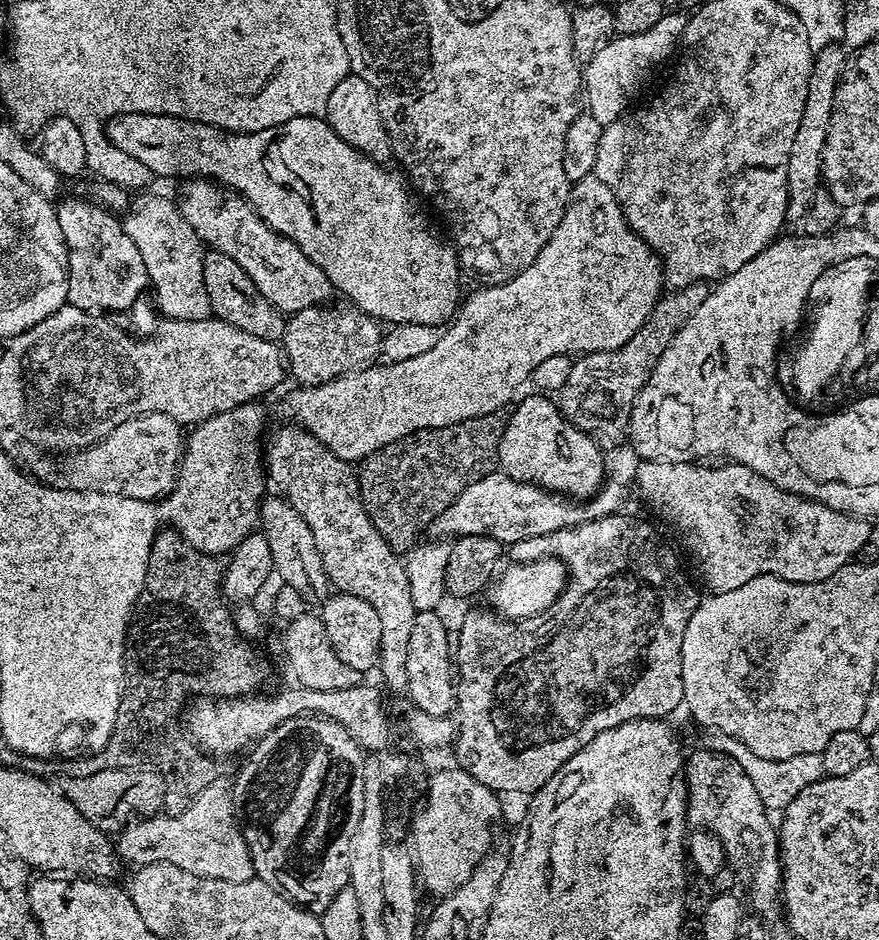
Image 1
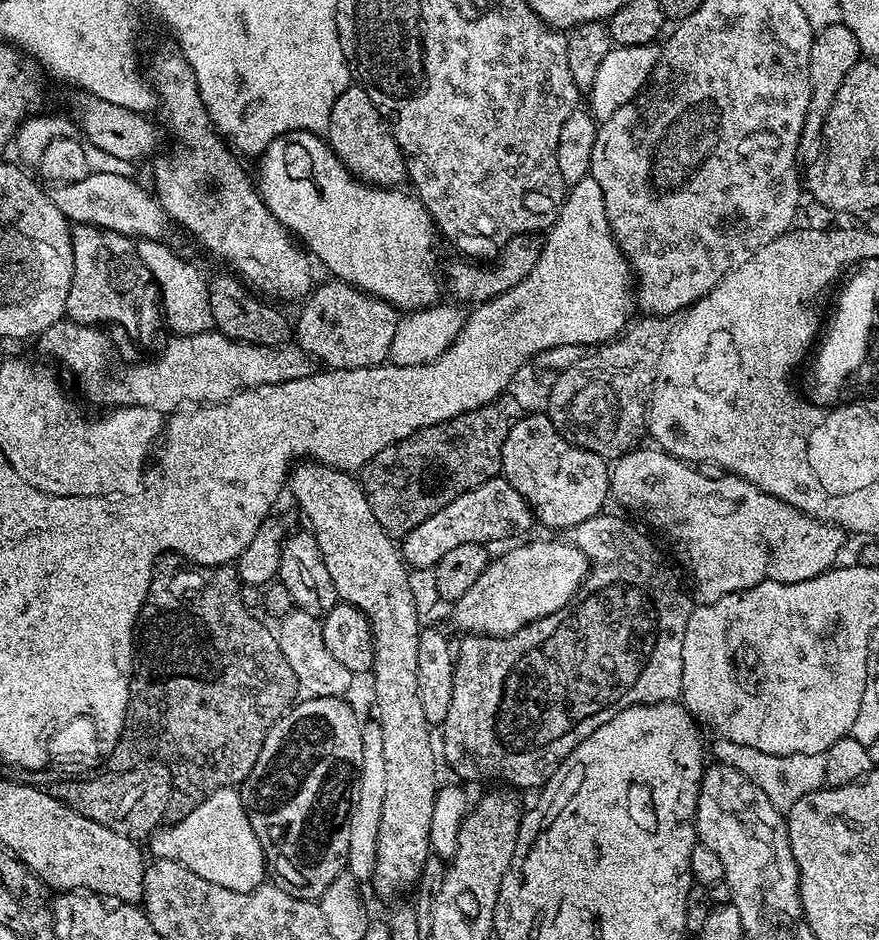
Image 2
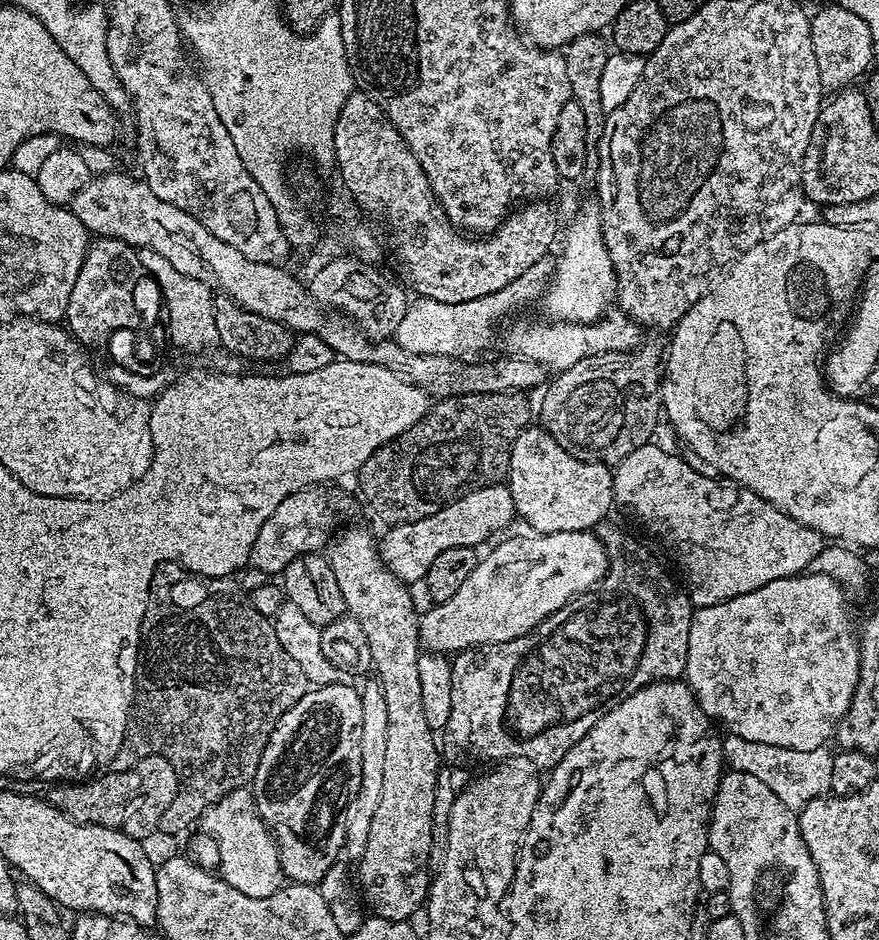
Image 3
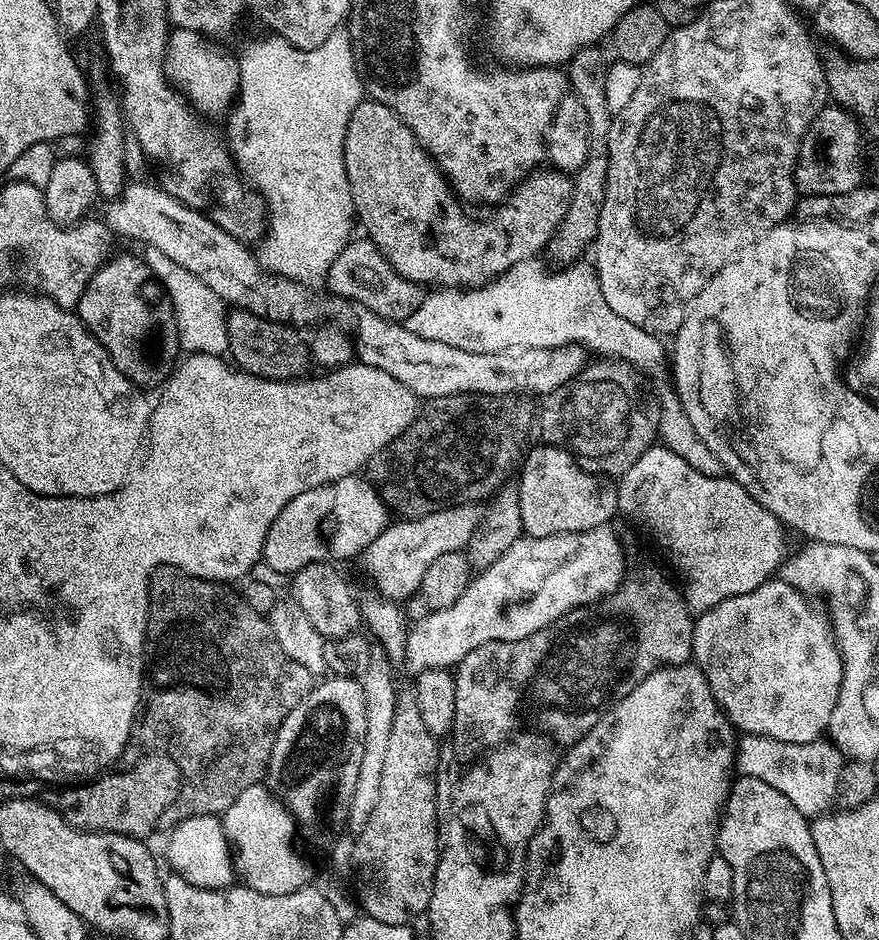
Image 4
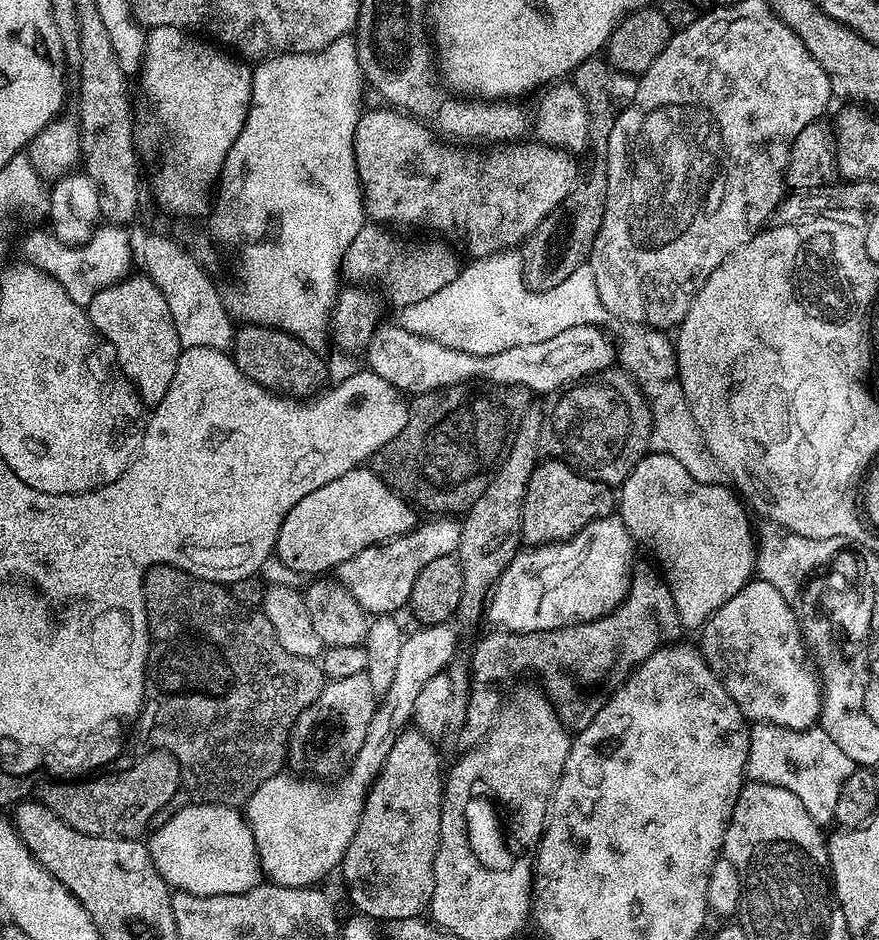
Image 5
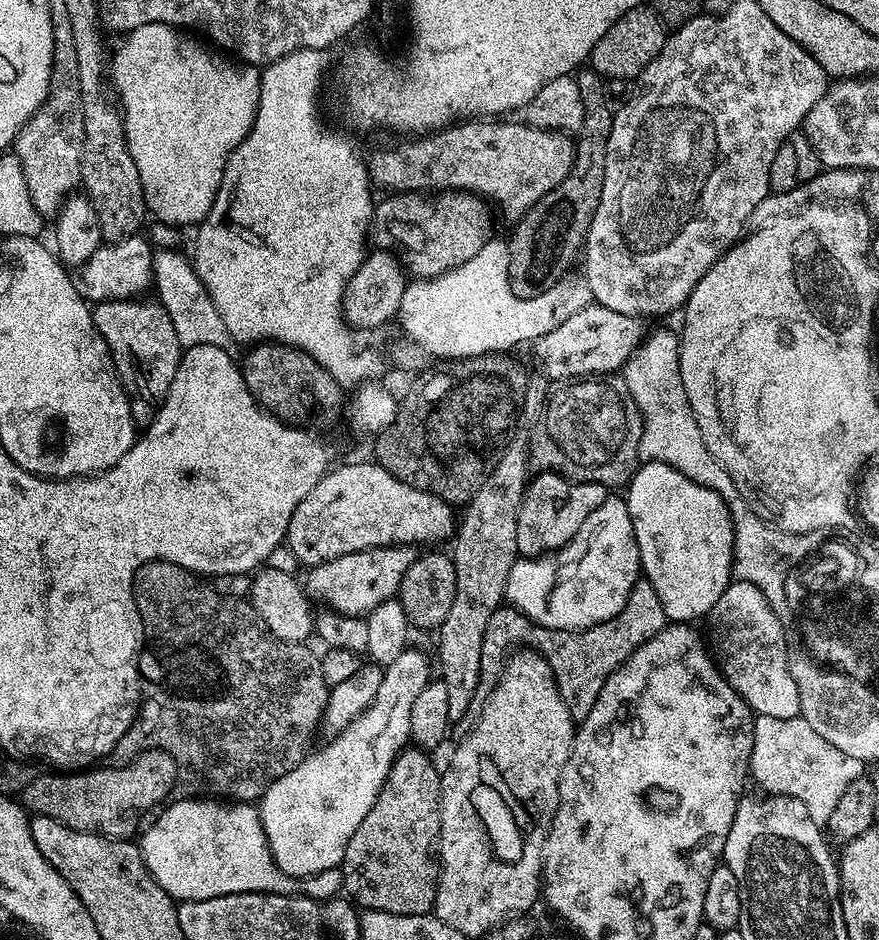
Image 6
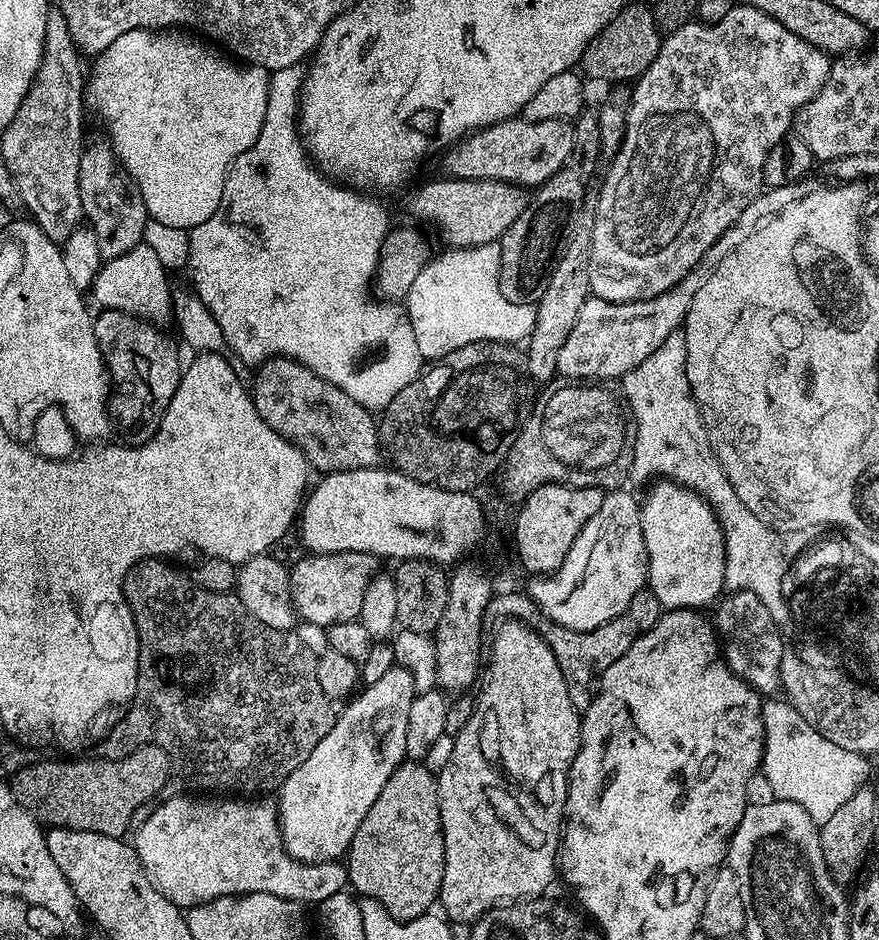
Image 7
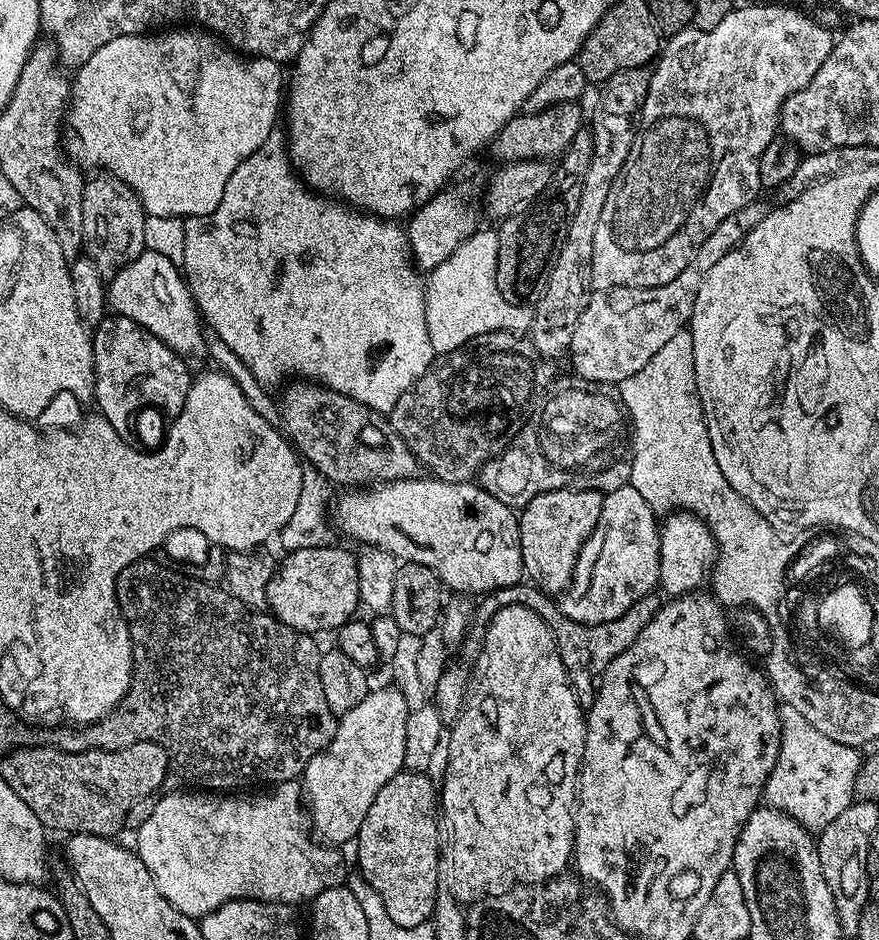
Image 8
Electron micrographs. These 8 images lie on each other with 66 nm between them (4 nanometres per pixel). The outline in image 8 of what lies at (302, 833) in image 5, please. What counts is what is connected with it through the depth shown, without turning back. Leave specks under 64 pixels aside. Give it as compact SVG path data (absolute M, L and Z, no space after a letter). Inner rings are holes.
M395 686L373 687L368 697L354 706L354 710L339 717L334 738L317 756L310 758L302 773L302 796L310 813L311 827L314 832L316 827L315 835L321 841L332 846L344 846L347 840L349 843L362 826L366 810L370 810L374 798L378 798L378 790L382 790L382 786L386 786L386 782L390 782L390 778L404 768L406 718L409 711L406 698L402 698Z

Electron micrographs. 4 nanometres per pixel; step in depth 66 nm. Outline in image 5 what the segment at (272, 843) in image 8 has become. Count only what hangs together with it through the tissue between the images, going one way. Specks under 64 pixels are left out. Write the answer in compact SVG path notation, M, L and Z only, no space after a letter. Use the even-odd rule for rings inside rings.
M192 802L180 808L147 841L148 853L152 855L158 874L168 883L169 889L199 896L221 896L222 894L242 894L261 883L260 859L256 854L254 834L239 807L230 804L210 804Z

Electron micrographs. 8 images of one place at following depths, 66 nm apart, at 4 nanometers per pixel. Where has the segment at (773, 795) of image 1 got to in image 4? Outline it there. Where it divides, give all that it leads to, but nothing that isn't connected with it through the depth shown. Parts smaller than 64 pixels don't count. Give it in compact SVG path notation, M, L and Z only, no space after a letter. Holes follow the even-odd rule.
M744 734L737 741L737 771L743 776L759 778L768 786L773 786L774 790L785 794L806 818L821 815L831 807L843 763L843 753L824 738L808 743L788 743Z

